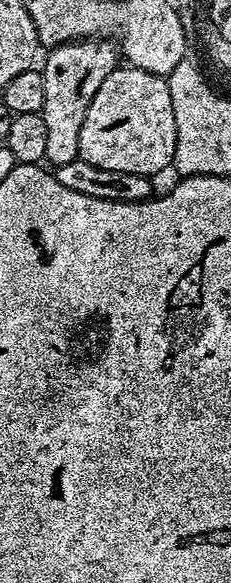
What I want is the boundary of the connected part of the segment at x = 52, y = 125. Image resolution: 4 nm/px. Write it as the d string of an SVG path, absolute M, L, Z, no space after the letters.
M85 40L68 43L51 49L48 59L42 65L46 80L46 104L42 111L46 120L46 152L44 162L57 168L70 164L80 152L82 120L86 120L86 108L94 100L94 92L102 88L102 80L117 69L118 54L109 43L103 40Z

